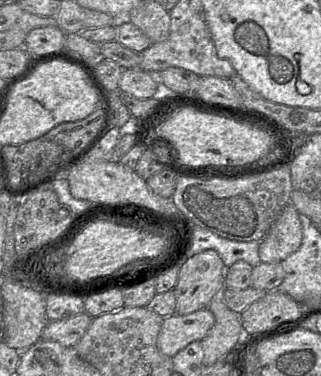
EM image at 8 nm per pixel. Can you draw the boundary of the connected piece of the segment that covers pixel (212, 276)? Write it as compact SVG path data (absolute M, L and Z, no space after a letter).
M212 249L187 257L181 264L176 285L176 313L186 315L208 308L213 296L225 287L226 266Z

